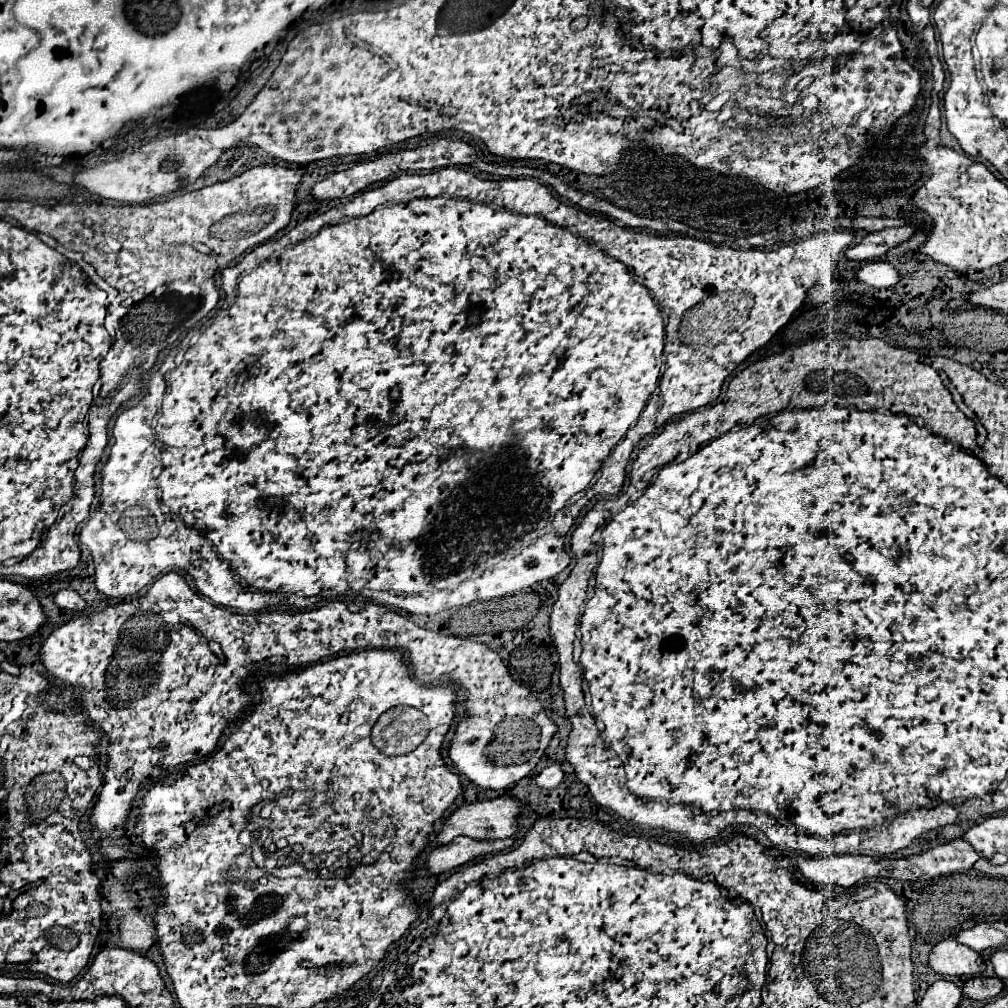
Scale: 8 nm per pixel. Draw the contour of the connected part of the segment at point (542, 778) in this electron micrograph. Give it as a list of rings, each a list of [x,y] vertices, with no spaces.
[[[549,765],[549,767],[545,767],[539,775],[537,775],[537,785],[541,787],[541,789],[555,789],[559,783],[561,783],[561,777],[563,777],[563,773],[561,773],[561,767],[559,765]]]

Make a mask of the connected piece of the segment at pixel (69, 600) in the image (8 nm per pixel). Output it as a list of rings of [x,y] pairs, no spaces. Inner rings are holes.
[[[63,589],[55,593],[55,605],[61,609],[71,609],[71,611],[81,611],[87,607],[87,603],[73,591],[73,589]]]

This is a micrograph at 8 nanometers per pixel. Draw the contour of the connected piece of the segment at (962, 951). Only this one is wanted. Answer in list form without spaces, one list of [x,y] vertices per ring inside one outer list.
[[[943,939],[931,949],[929,967],[939,975],[973,977],[973,975],[981,975],[985,971],[985,961],[983,961],[981,953],[977,953],[957,941]]]

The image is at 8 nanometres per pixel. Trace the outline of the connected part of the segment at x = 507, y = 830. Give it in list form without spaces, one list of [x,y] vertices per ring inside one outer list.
[[[493,799],[493,801],[479,801],[479,803],[467,803],[459,809],[455,809],[443,823],[441,831],[437,833],[435,841],[437,845],[451,843],[457,835],[467,835],[477,841],[499,841],[507,839],[517,829],[517,817],[519,817],[519,803],[513,799]]]

